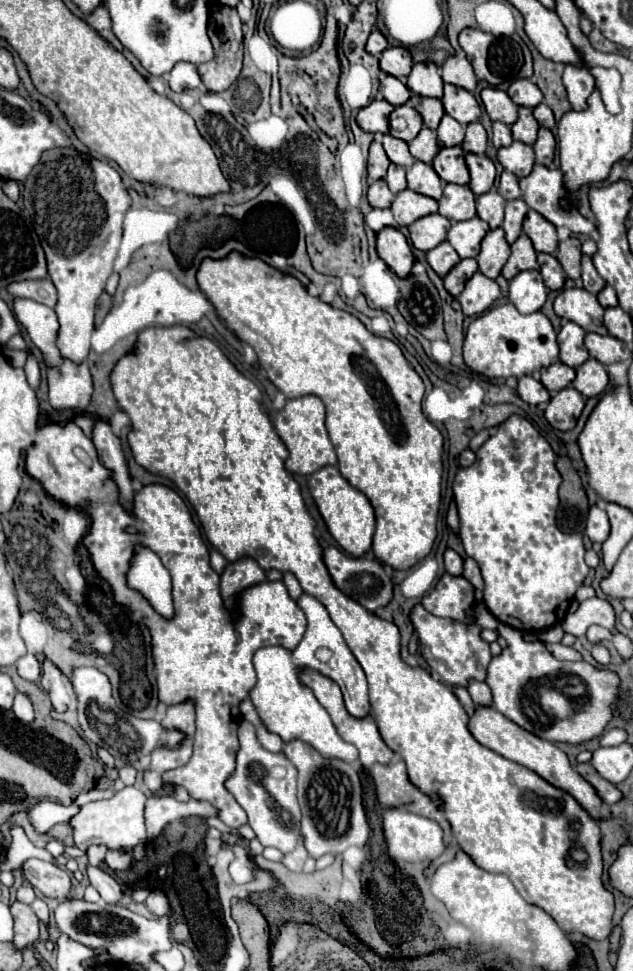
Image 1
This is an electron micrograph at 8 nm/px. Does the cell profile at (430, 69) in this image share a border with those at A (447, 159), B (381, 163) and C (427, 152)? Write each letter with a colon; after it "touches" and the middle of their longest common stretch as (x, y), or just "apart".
A: apart
B: apart
C: apart

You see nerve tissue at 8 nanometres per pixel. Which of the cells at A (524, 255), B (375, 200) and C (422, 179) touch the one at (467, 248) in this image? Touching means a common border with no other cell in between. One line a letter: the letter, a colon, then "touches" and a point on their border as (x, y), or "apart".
A: apart
B: apart
C: apart

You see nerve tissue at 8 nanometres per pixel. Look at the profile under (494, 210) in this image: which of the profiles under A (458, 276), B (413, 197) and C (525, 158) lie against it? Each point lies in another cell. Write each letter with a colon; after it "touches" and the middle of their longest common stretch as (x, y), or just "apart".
A: apart
B: apart
C: apart

